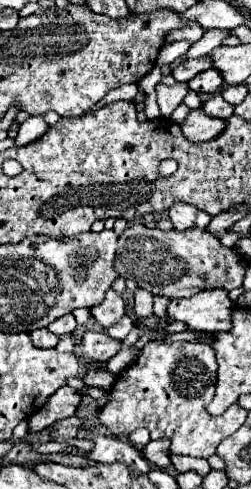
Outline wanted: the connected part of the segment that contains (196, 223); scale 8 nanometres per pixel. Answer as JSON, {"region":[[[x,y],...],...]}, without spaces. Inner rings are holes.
{"region":[[[182,201],[176,203],[176,205],[172,205],[172,209],[168,211],[168,215],[170,215],[170,221],[174,223],[174,229],[180,229],[180,231],[188,229],[188,227],[206,229],[208,223],[210,223],[210,219],[212,219],[212,217],[208,217],[208,213],[200,211],[198,207],[182,203]]]}

